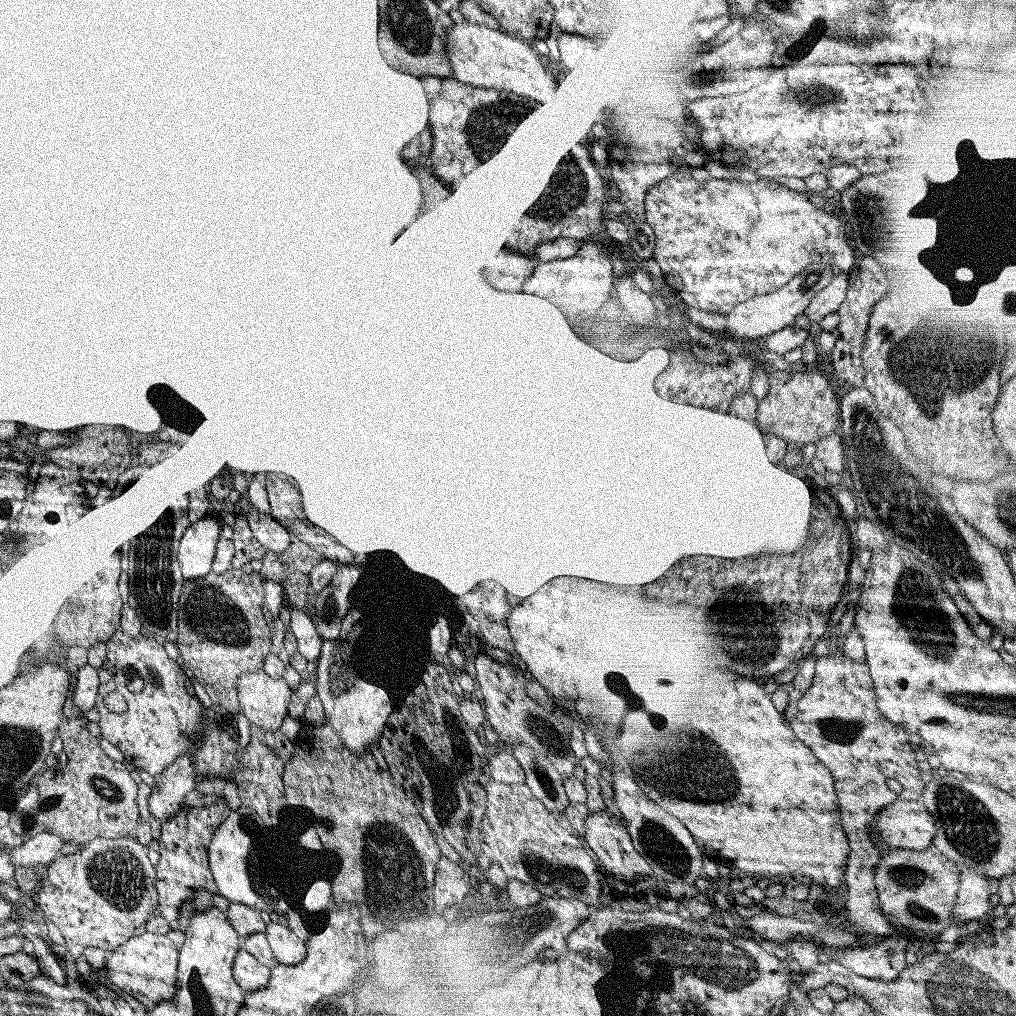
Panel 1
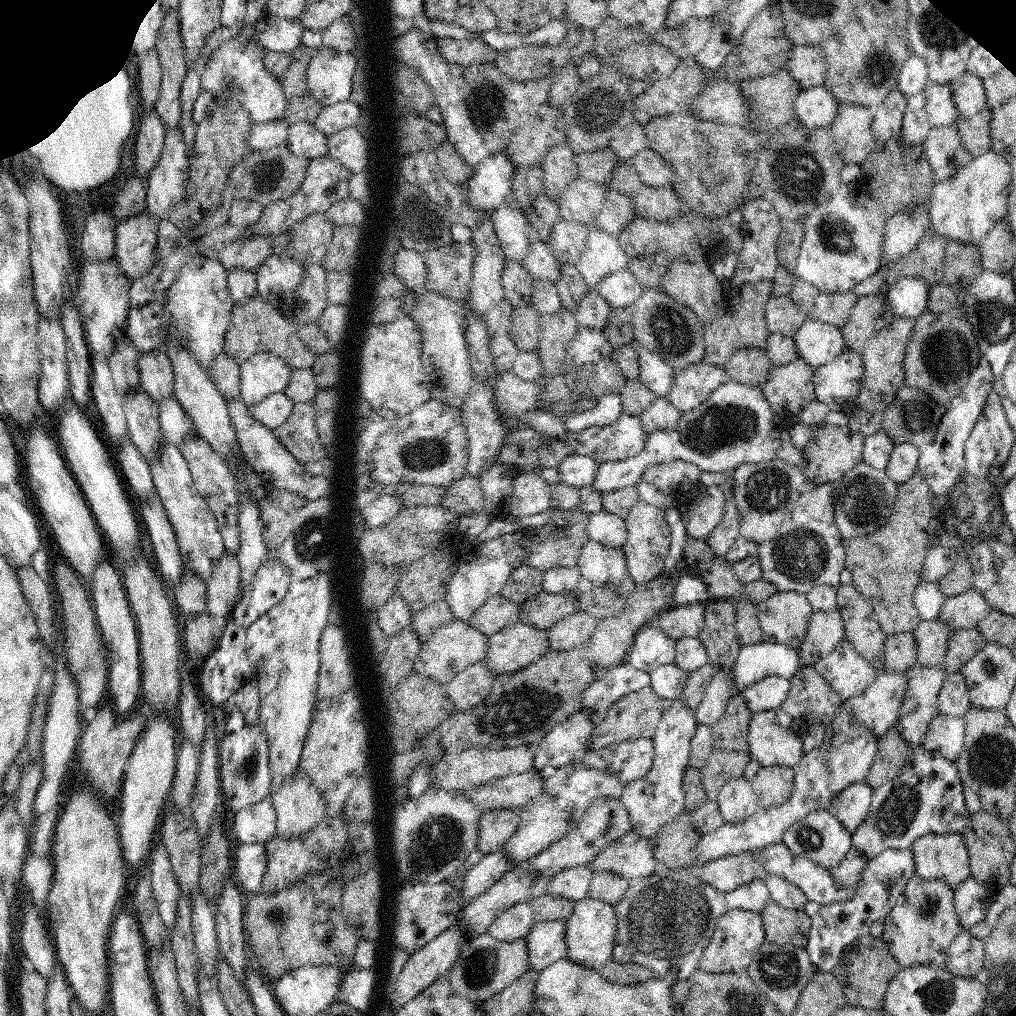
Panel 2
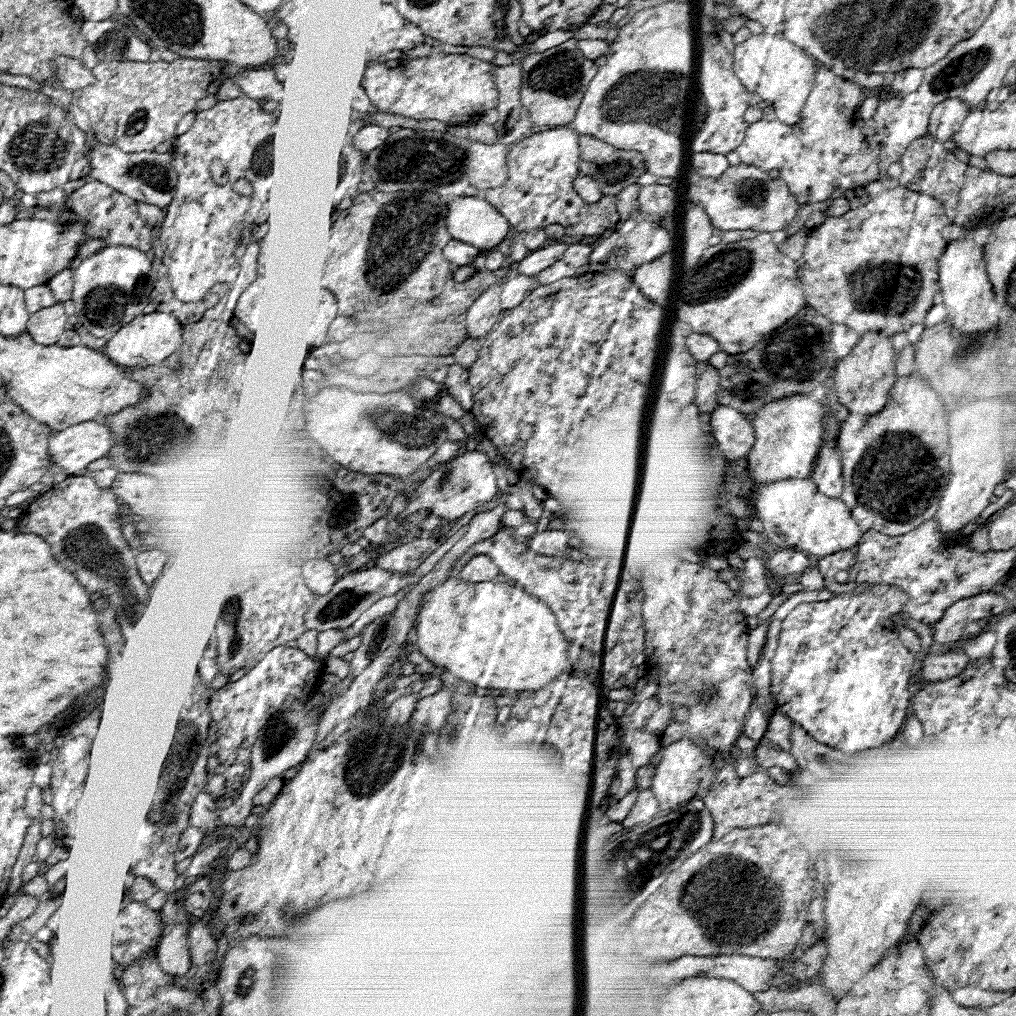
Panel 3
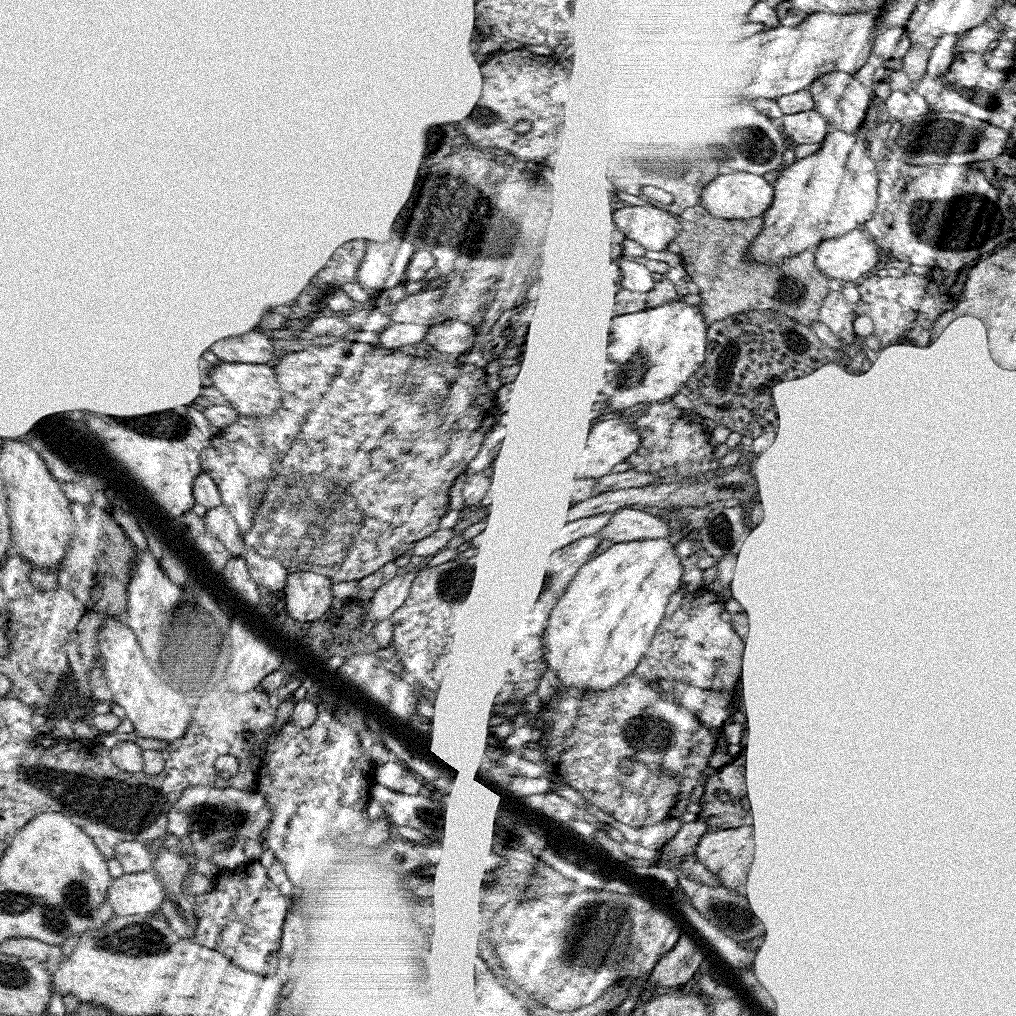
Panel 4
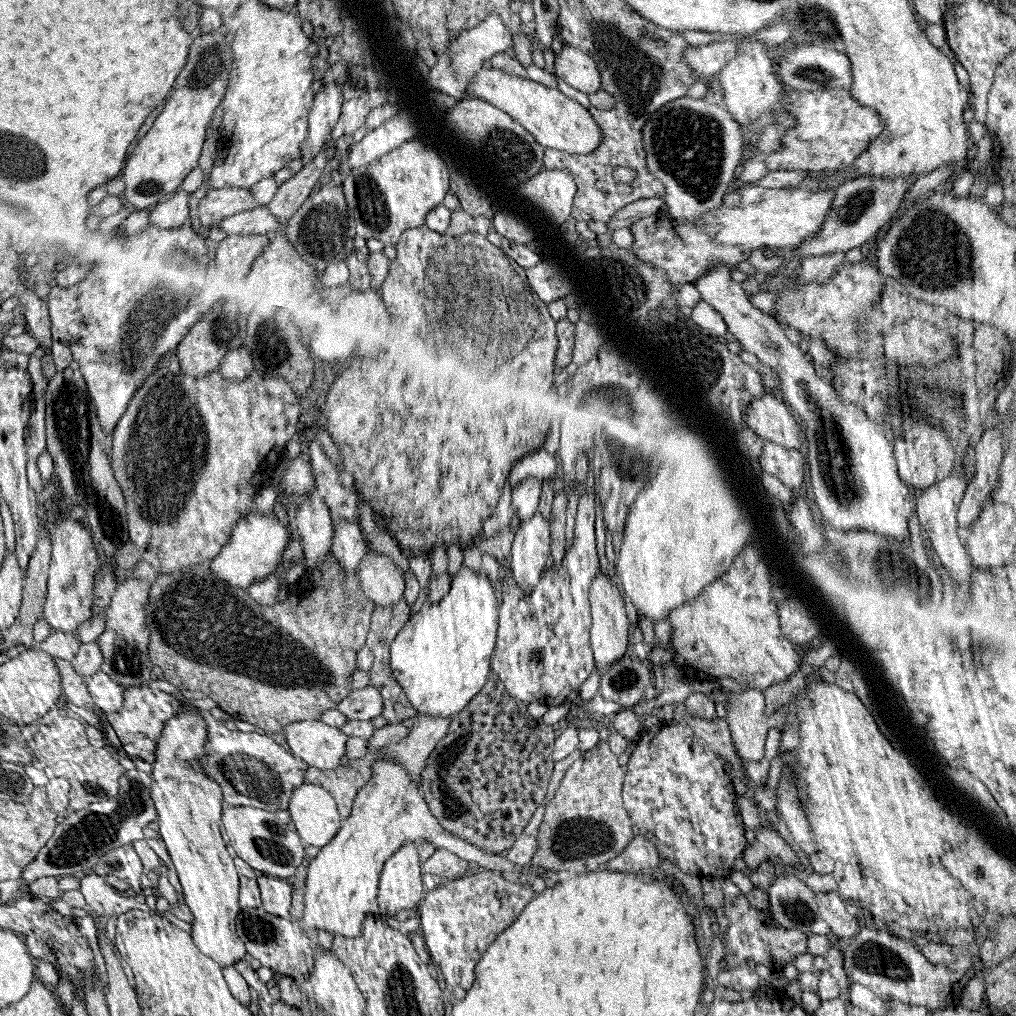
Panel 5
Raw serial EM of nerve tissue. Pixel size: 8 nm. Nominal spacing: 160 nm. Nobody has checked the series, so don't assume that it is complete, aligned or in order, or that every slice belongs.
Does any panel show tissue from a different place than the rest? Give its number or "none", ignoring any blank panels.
2

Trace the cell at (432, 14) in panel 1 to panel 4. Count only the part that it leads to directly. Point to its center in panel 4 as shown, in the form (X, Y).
(99, 570)

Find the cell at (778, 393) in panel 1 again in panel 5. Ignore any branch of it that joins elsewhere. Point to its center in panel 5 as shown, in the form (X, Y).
(770, 417)

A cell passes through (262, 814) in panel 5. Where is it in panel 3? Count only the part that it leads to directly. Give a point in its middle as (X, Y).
(109, 289)

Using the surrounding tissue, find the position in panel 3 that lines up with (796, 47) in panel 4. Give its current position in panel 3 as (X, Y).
(8, 258)

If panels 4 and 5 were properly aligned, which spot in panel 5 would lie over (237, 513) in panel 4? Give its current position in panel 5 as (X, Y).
(450, 237)

